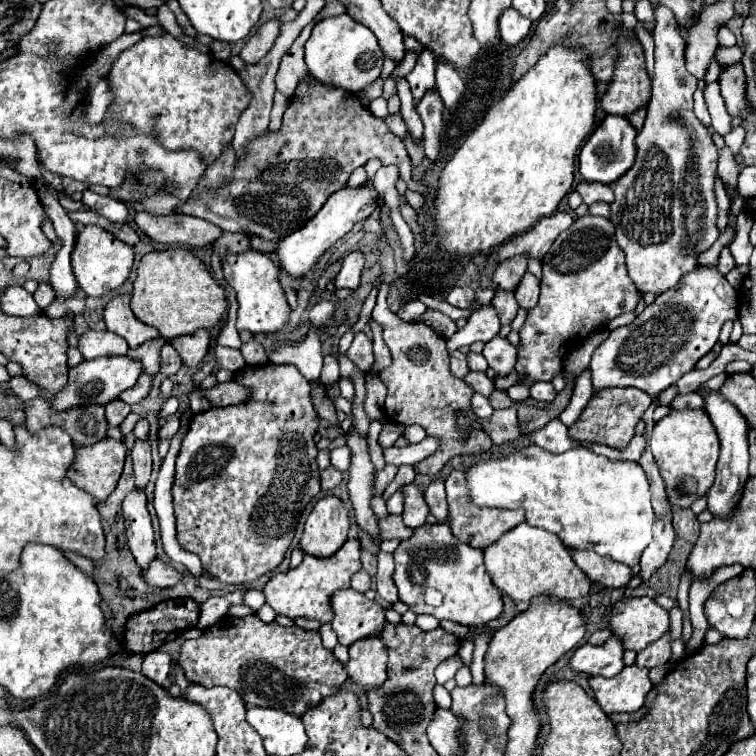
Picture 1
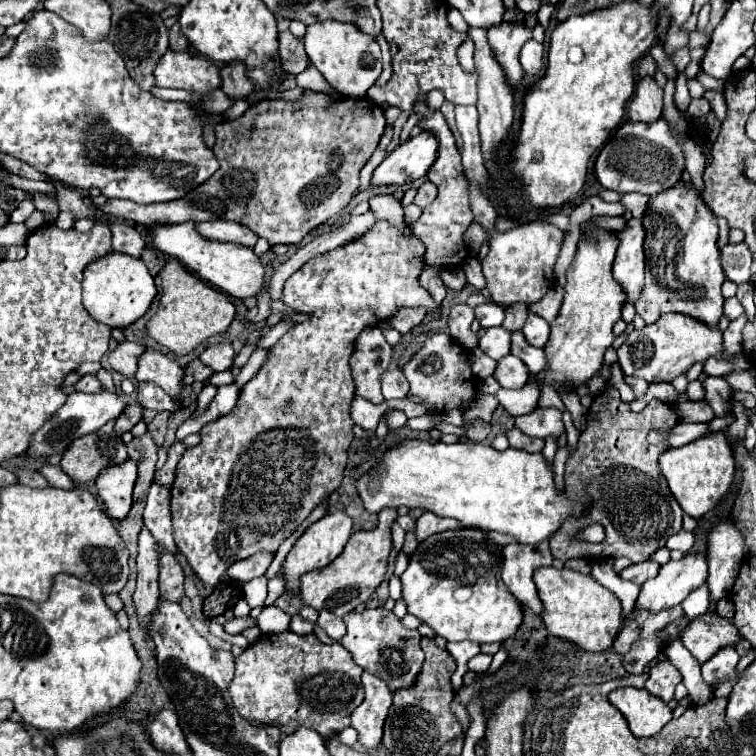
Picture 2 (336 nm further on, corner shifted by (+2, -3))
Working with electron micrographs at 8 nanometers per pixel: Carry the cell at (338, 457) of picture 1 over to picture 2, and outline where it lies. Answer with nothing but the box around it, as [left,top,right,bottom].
[357,439,587,545]

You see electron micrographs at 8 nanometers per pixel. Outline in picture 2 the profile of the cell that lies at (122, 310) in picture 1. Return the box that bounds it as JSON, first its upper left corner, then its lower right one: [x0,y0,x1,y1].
[137,349,185,409]

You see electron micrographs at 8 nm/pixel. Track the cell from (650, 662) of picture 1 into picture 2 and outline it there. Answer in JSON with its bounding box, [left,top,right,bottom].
[645,661,681,703]

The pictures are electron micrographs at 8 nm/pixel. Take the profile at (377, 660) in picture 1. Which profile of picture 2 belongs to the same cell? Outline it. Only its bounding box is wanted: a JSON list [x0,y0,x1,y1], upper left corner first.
[351,673,393,749]

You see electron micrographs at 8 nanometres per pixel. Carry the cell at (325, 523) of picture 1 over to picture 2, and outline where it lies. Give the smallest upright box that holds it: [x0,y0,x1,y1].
[283,511,353,597]

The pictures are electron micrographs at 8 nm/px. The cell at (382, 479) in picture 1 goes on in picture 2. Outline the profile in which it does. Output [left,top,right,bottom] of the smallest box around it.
[301,509,397,617]

